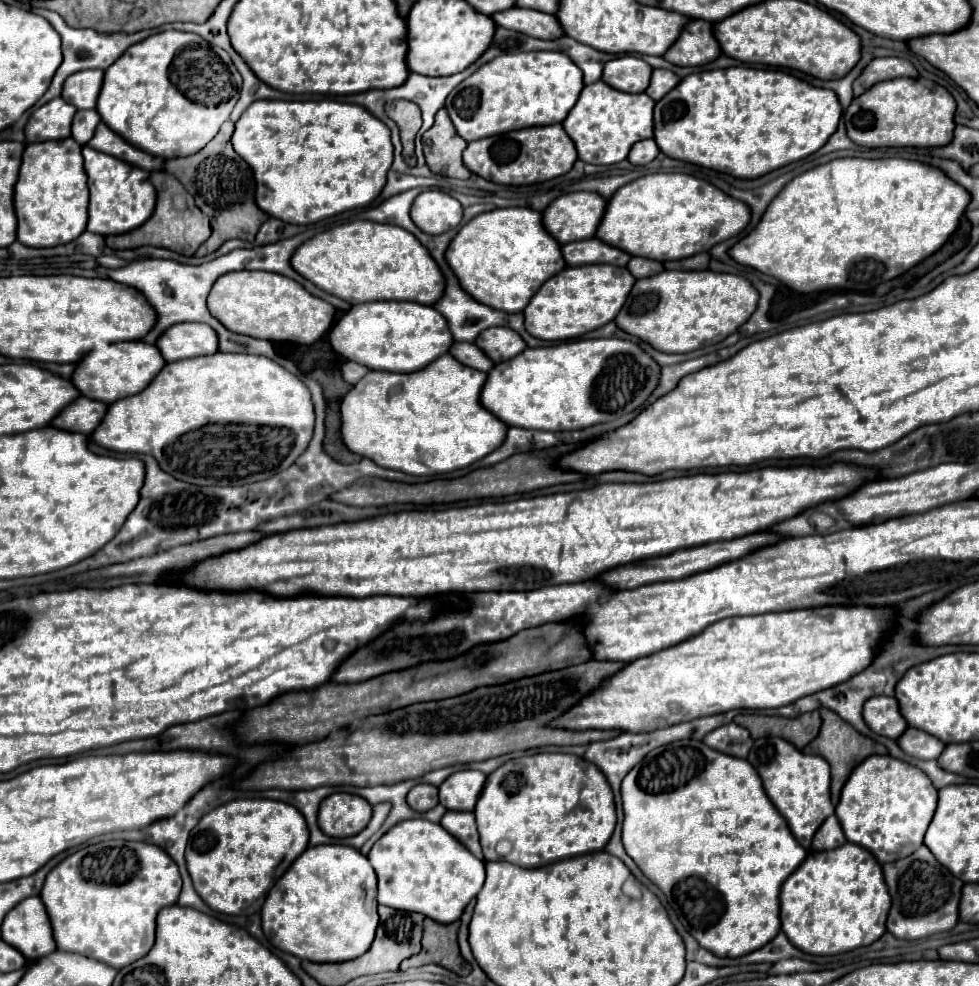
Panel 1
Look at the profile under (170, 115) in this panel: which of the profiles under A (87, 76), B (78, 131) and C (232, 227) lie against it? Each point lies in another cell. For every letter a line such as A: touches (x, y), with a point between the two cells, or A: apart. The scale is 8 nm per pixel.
A: touches (100, 89)
B: touches (98, 114)
C: touches (199, 149)

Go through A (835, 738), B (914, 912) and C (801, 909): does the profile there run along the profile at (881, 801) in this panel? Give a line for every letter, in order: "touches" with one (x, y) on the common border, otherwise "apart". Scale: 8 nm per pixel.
A: touches (853, 769)
B: touches (903, 857)
C: touches (867, 850)

